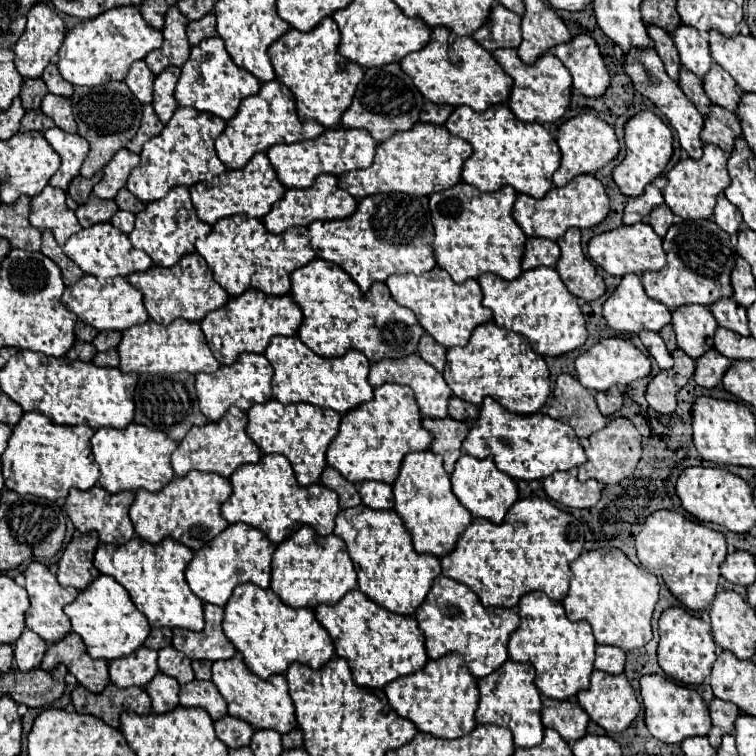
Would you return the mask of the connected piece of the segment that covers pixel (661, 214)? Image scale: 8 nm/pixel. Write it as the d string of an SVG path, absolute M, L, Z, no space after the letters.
M660 204L656 206L652 212L650 212L650 226L654 228L654 232L664 238L666 230L670 228L670 224L674 222L674 214L670 212L670 208L666 204Z

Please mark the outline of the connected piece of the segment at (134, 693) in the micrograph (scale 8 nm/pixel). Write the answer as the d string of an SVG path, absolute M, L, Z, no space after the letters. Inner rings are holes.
M108 684L100 694L94 694L84 686L76 686L72 690L72 704L76 712L102 718L106 724L114 728L118 728L118 718L120 718L120 712L124 710L134 710L136 714L152 712L150 698L146 690L140 686L118 688L114 684Z

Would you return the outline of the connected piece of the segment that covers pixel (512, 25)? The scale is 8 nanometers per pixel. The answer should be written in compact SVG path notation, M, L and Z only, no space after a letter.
M502 4L492 6L488 28L478 28L474 40L488 52L496 48L518 48L520 44L520 16L504 8Z

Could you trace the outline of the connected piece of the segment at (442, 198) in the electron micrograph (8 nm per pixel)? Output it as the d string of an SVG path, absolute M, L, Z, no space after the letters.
M466 182L430 196L436 262L456 284L478 278L484 272L494 272L504 280L514 280L522 272L520 258L526 234L522 234L522 228L512 218L514 200L516 190L512 186L502 186L496 192L480 192Z

